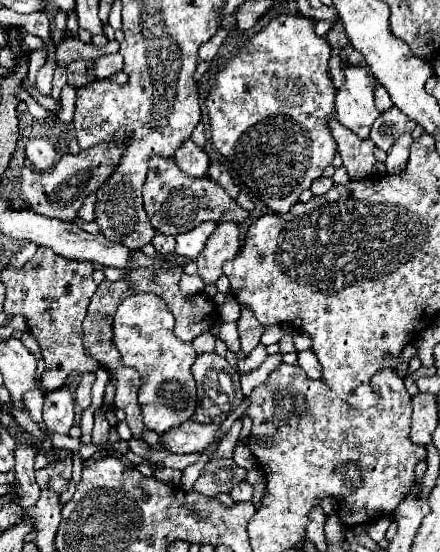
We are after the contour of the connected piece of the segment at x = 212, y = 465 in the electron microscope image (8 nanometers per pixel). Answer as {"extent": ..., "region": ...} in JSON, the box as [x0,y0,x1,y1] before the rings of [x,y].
{"extent":[195,458,247,496],"region":[[[213,458],[205,464],[201,470],[197,482],[195,482],[195,492],[203,496],[217,496],[221,492],[229,494],[231,488],[247,478],[247,470],[237,466],[235,460],[231,458]]]}

